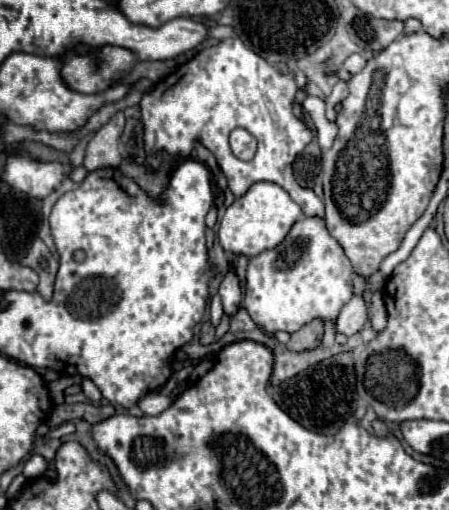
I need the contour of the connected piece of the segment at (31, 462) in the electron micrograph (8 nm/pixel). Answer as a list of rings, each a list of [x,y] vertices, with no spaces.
[[[31,455],[27,461],[25,461],[25,469],[23,469],[23,475],[27,477],[27,479],[37,479],[37,477],[41,477],[43,473],[45,473],[45,469],[47,469],[47,461],[41,457],[41,455]]]

